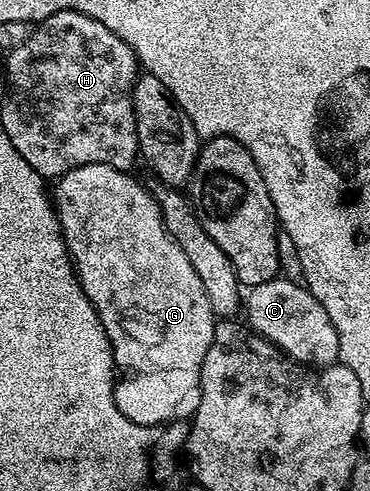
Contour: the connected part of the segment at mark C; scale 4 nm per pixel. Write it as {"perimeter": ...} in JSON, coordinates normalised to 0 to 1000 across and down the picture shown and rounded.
{"perimeter":[[[746,562],[724,576],[684,582],[662,599],[659,637],[662,629],[673,668],[814,743],[868,747],[916,733],[908,670],[876,625],[865,625],[824,578]]]}

